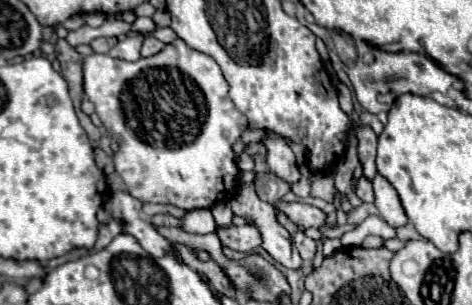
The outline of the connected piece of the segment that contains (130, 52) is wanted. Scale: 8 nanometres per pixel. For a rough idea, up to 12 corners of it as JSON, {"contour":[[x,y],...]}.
{"contour":[[145,34],[125,36],[109,50],[121,60],[141,58]]}

